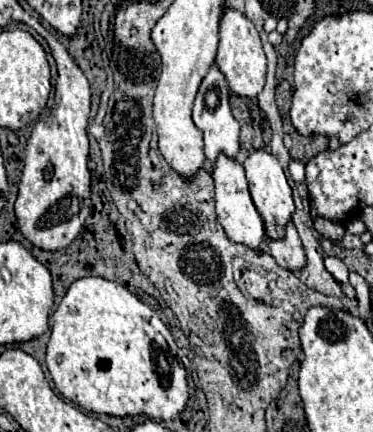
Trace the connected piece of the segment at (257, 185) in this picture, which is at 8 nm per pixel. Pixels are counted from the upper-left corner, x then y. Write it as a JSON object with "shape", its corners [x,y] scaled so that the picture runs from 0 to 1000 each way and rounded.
{"shape":[[[681,347],[676,356],[665,356],[665,366],[654,370],[654,394],[660,394],[660,417],[670,431],[670,454],[676,468],[697,495],[697,505],[708,509],[708,532],[713,532],[713,551],[756,551],[761,546],[761,528],[767,519],[783,509],[788,495],[788,463],[783,463],[783,435],[772,431],[772,417],[761,407],[756,384],[745,380],[745,370],[702,347]]]}

